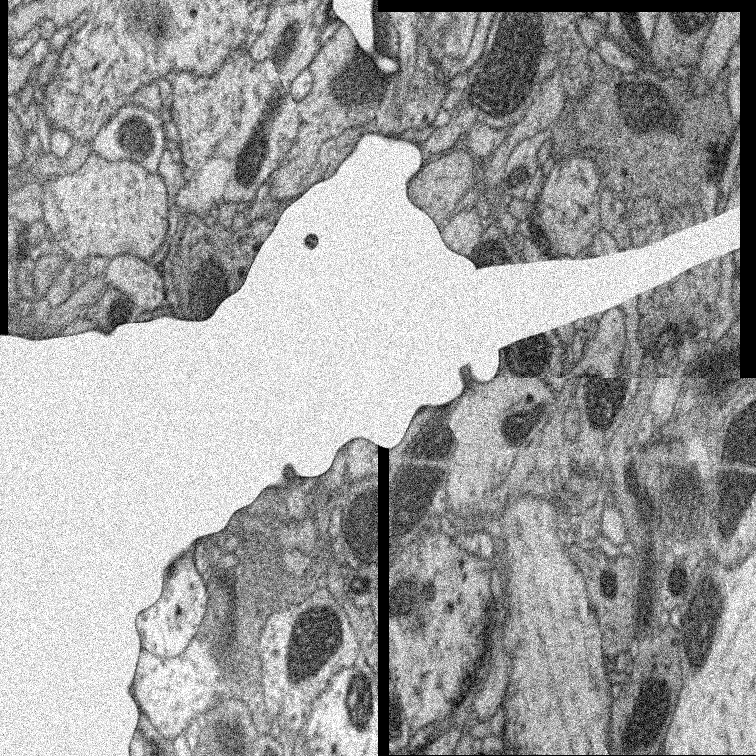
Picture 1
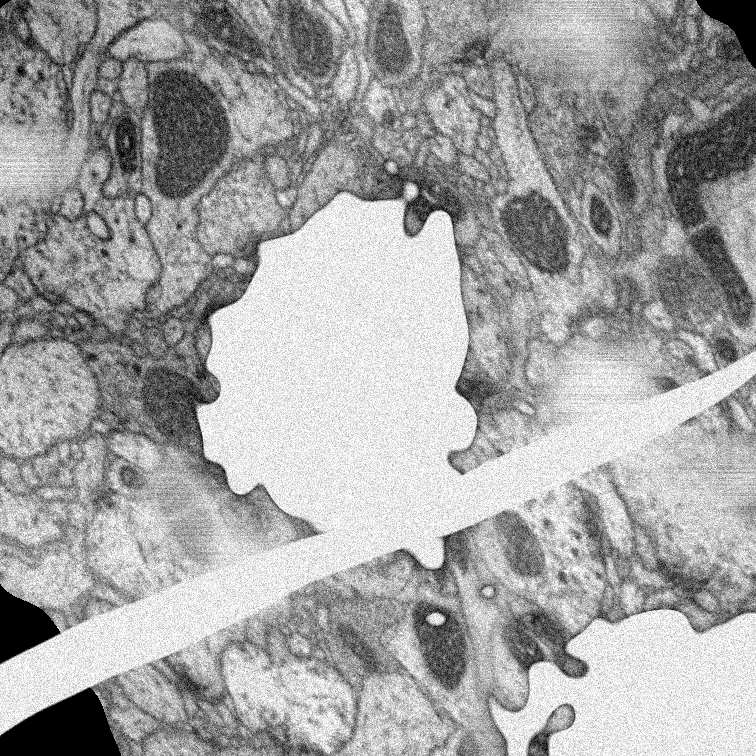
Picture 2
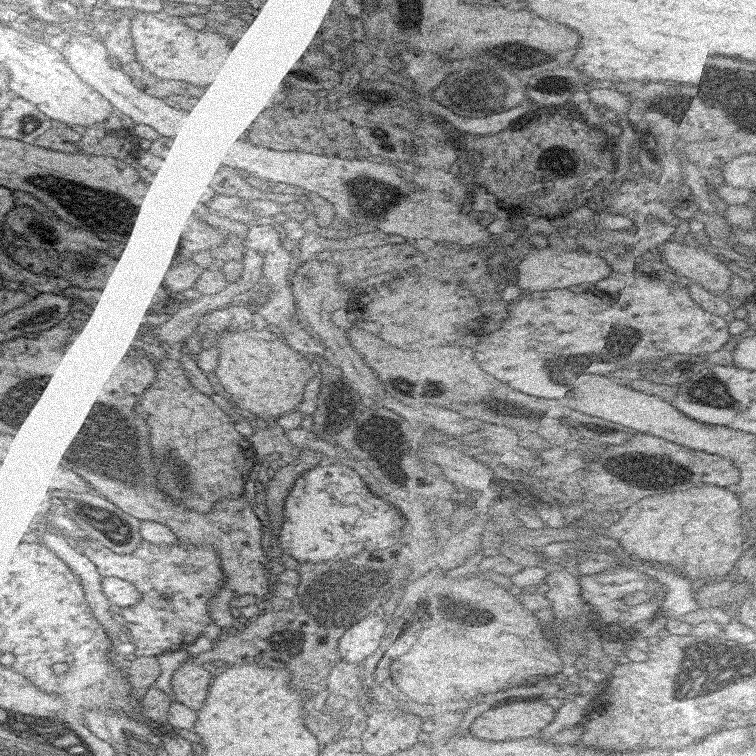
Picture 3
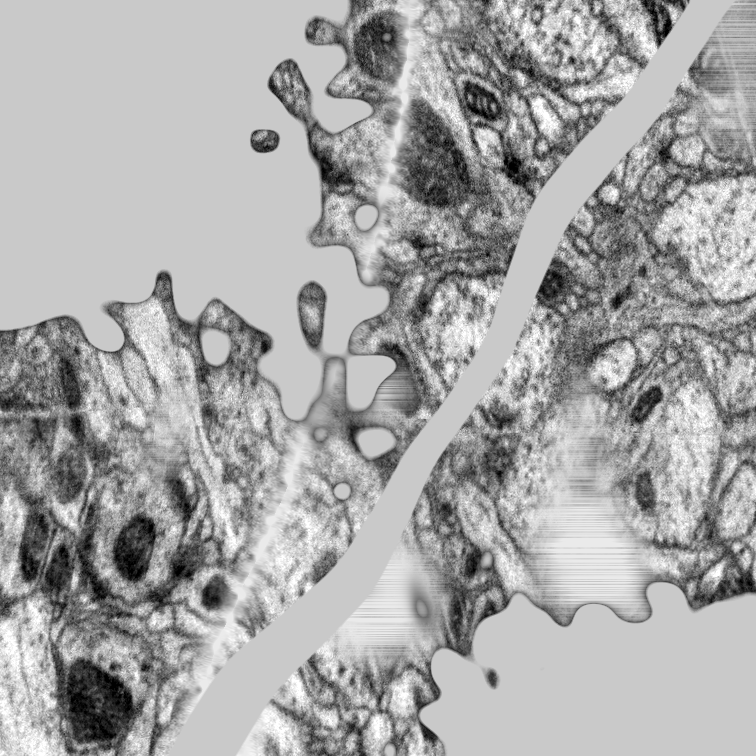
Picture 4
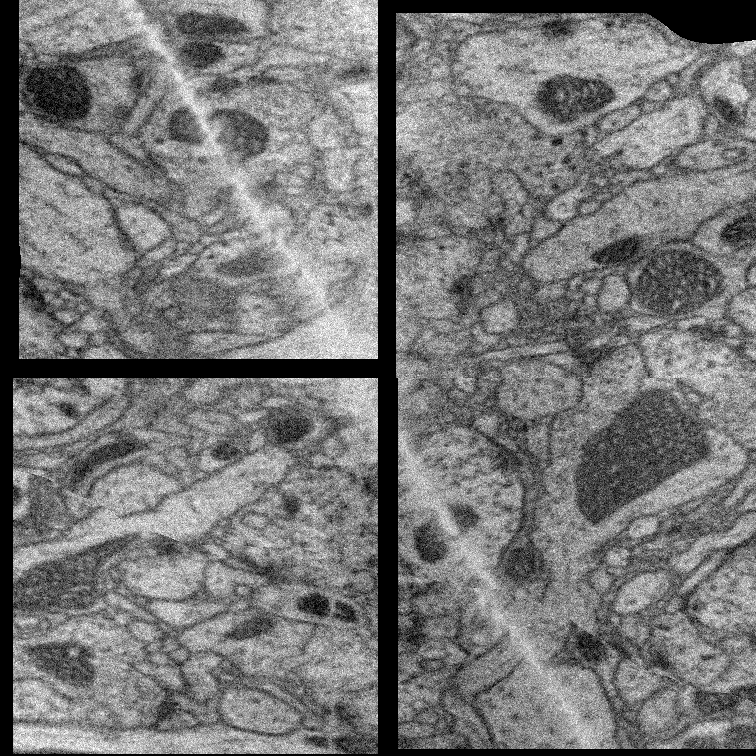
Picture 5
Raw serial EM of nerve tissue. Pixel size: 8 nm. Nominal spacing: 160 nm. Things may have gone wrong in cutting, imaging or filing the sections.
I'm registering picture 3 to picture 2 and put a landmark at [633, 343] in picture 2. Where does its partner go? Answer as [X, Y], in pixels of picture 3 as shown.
[497, 167]

